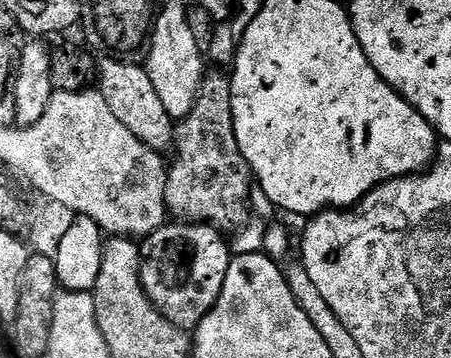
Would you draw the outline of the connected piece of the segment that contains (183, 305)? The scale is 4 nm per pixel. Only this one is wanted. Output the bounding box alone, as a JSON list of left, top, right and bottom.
[140,221,232,329]

